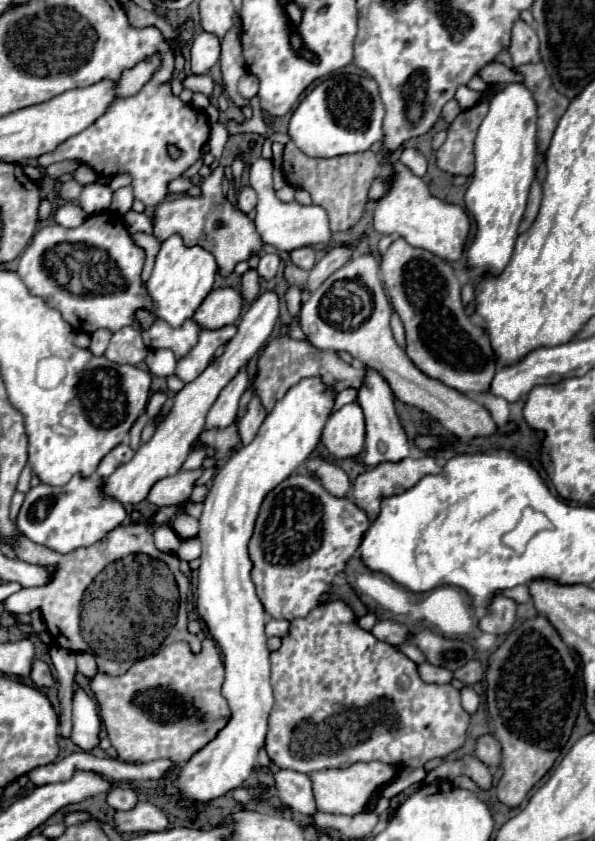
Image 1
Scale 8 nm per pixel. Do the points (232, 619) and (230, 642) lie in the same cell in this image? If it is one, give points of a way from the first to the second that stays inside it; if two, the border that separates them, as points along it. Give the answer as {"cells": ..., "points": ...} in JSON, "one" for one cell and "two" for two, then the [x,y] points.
{"cells":"one","points":[[226,637]]}

